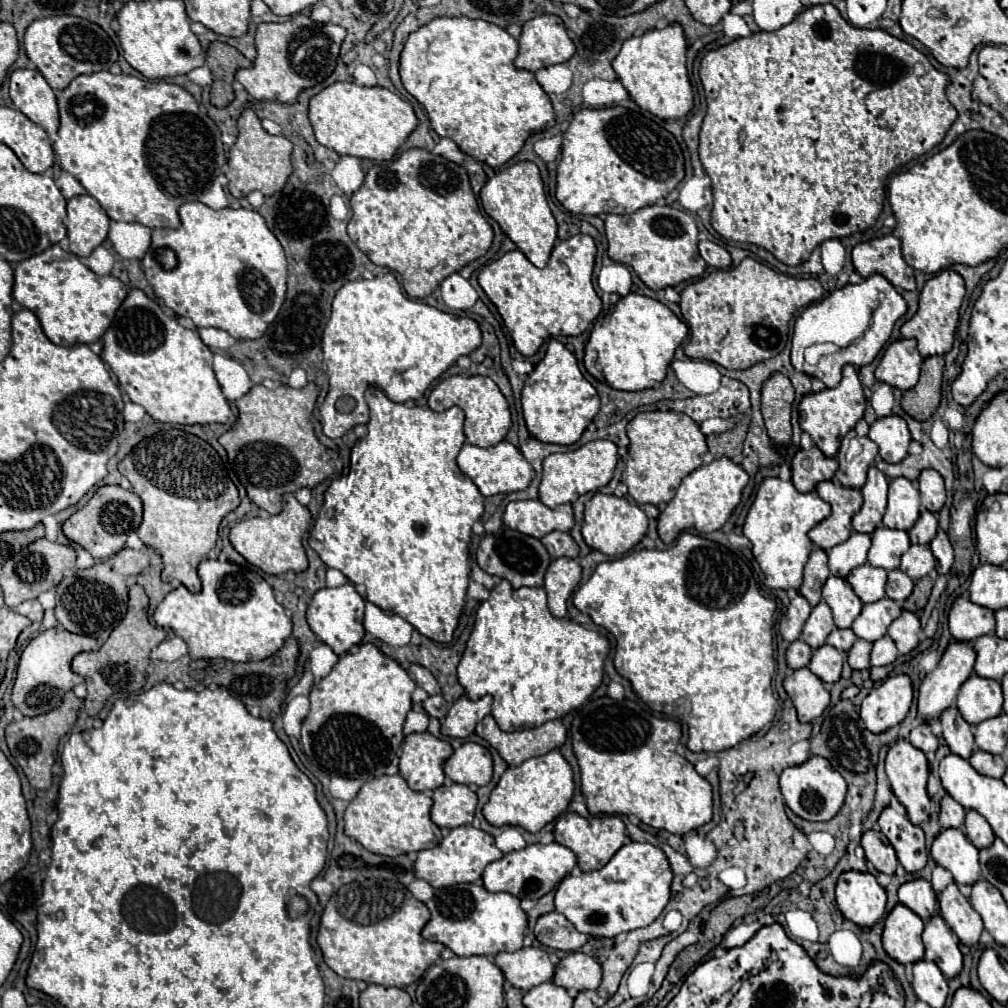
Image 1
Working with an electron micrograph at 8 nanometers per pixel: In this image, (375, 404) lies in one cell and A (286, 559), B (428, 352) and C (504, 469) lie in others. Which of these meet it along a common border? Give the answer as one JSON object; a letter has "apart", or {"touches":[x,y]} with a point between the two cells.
{"A":{"touches":[310,526]},"B":{"touches":[385,394]},"C":{"touches":[467,474]}}

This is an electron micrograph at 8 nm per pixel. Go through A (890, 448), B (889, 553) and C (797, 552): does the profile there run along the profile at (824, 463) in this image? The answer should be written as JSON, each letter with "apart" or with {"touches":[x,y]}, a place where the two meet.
{"A":"apart","B":"apart","C":{"touches":[799,490]}}

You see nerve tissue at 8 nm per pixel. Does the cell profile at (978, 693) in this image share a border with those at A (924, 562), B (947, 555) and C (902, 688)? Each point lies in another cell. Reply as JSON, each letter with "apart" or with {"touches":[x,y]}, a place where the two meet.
{"A":"apart","B":"apart","C":"apart"}

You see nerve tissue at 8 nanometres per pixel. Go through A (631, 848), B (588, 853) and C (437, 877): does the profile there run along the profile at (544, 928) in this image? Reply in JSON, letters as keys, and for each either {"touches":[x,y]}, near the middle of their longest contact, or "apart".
{"A":{"touches":[572,923]},"B":"apart","C":"apart"}

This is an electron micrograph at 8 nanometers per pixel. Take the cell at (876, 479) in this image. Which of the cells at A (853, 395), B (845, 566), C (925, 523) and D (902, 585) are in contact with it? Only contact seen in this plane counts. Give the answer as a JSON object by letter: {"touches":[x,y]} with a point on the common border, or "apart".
{"A":"apart","B":{"touches":[862,532]},"C":"apart","D":"apart"}

